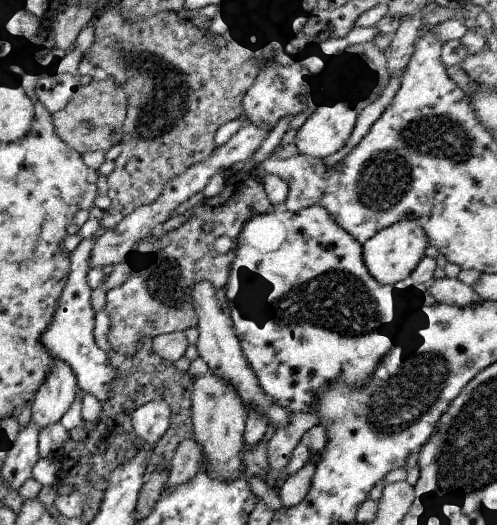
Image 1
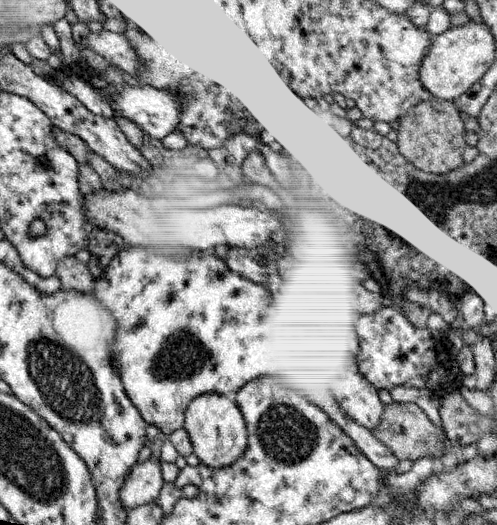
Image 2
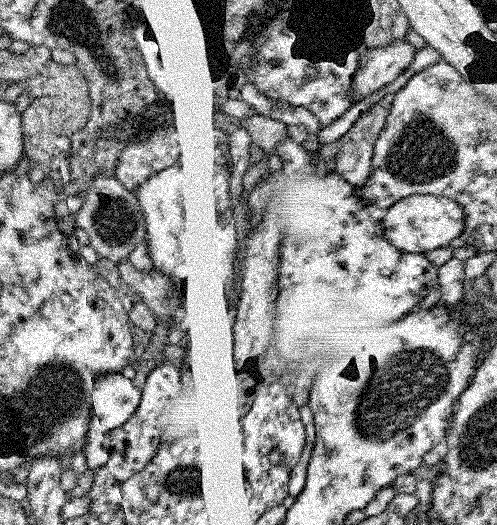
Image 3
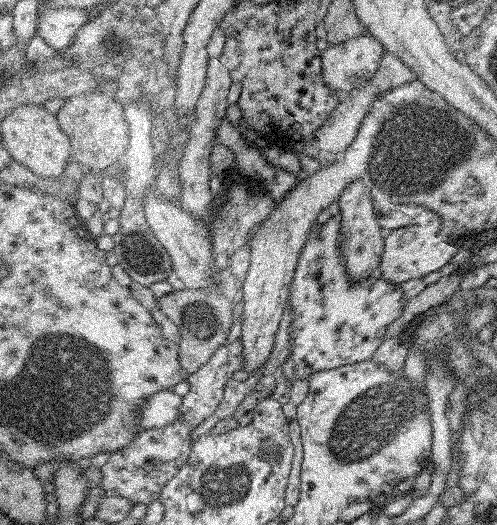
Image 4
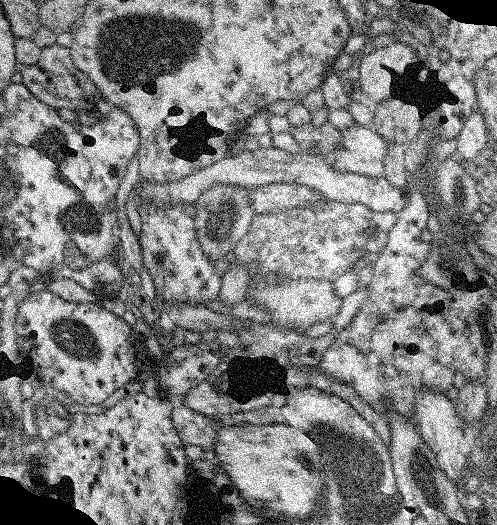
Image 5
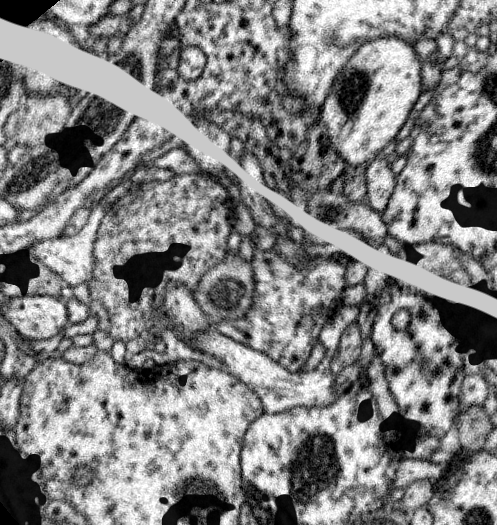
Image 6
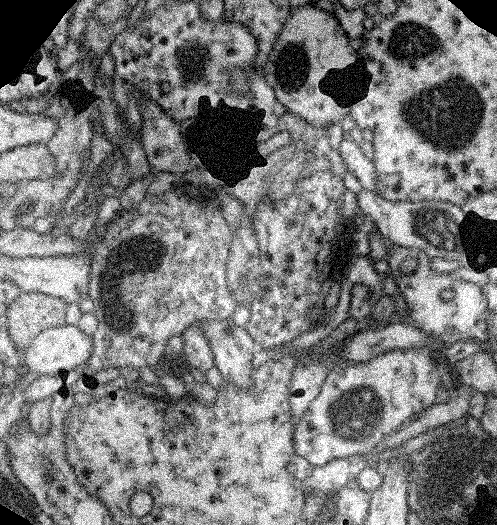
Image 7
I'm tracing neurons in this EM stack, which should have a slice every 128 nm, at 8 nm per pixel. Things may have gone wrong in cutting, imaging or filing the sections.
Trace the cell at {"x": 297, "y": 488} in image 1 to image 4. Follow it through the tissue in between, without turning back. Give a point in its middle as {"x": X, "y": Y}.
{"x": 292, "y": 491}

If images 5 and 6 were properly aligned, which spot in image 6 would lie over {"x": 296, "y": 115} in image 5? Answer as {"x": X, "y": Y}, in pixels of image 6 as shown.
{"x": 117, "y": 338}

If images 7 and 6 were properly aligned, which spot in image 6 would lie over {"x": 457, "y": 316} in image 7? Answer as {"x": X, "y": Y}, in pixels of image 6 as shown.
{"x": 425, "y": 386}

